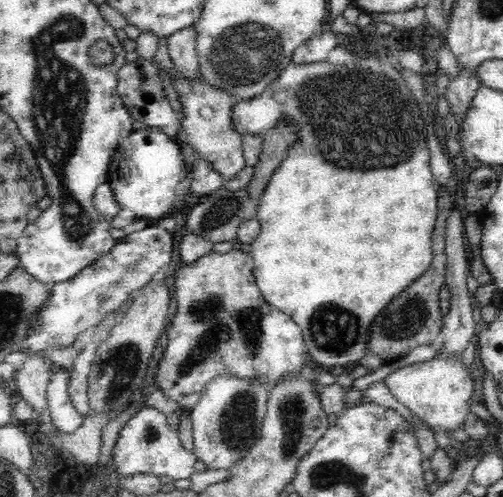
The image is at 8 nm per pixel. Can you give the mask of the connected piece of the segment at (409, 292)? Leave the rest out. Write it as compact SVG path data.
M448 186L446 189L442 189L442 193L438 197L437 220L432 237L434 259L432 259L430 269L412 286L406 288L400 296L396 297L390 303L390 309L386 309L386 317L382 317L382 321L378 321L378 325L374 325L374 329L370 329L367 351L371 350L374 355L380 355L383 363L406 357L408 355L406 351L410 351L414 347L430 345L443 329L443 318L445 314L440 308L439 297L441 289L446 286L445 275L449 265L449 255L448 251L446 251L446 241L448 240L446 229L449 213L453 208L453 199L453 194Z

